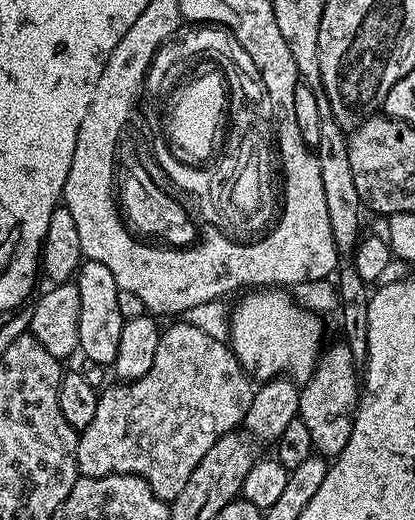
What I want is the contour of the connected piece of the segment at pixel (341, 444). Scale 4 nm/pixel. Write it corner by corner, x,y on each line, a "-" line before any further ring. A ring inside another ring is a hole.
339,341
336,347
330,347
320,354
314,373
302,384
297,418
305,421
309,437
313,437
313,445
318,454
338,457
341,449
349,445
349,433
353,433
355,409
359,405
361,394
361,371
346,342

